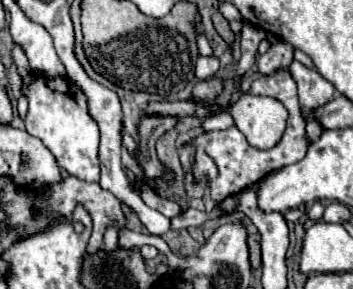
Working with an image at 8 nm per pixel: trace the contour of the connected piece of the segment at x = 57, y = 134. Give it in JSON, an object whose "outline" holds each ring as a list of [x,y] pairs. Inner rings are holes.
{"outline":[[[34,74],[32,84],[22,86],[22,92],[30,100],[30,108],[26,114],[26,132],[36,136],[56,158],[58,166],[68,174],[86,180],[98,182],[100,166],[98,166],[98,142],[100,132],[96,122],[92,122],[88,114],[88,104],[84,92],[68,78],[48,80],[40,74]]]}

